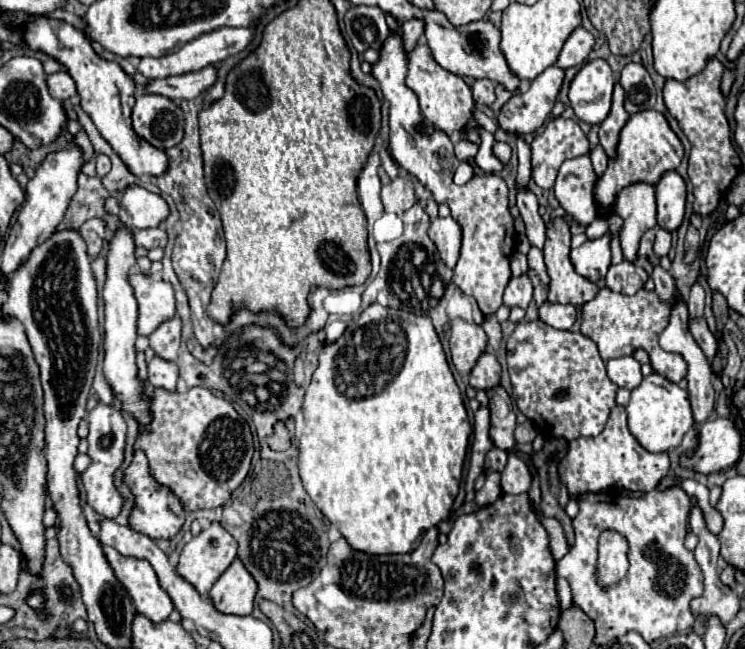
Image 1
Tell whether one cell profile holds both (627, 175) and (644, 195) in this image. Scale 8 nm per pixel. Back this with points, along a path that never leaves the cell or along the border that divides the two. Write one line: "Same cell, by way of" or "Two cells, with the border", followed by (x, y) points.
Two cells, with the border (614, 213), (615, 204), (619, 198), (619, 194), (623, 192), (625, 188), (629, 188), (635, 184), (650, 184), (655, 186)

